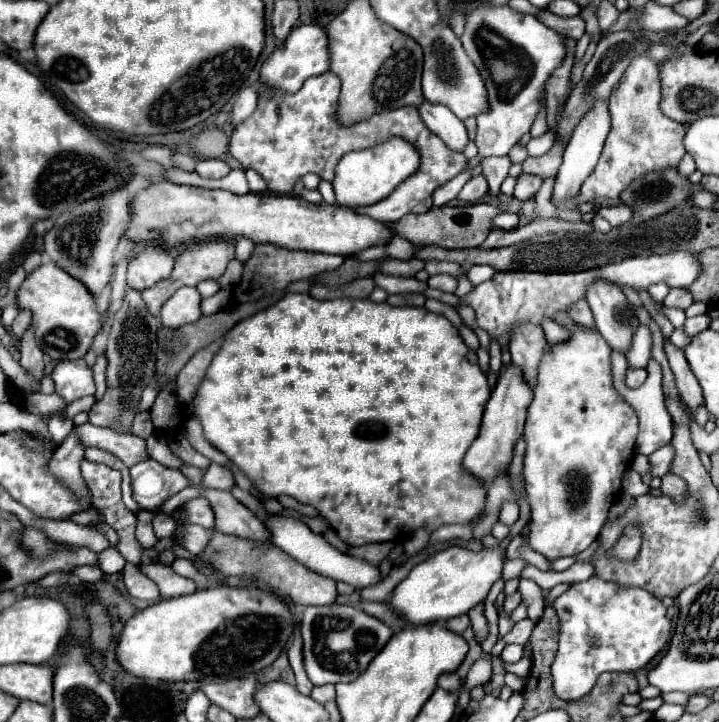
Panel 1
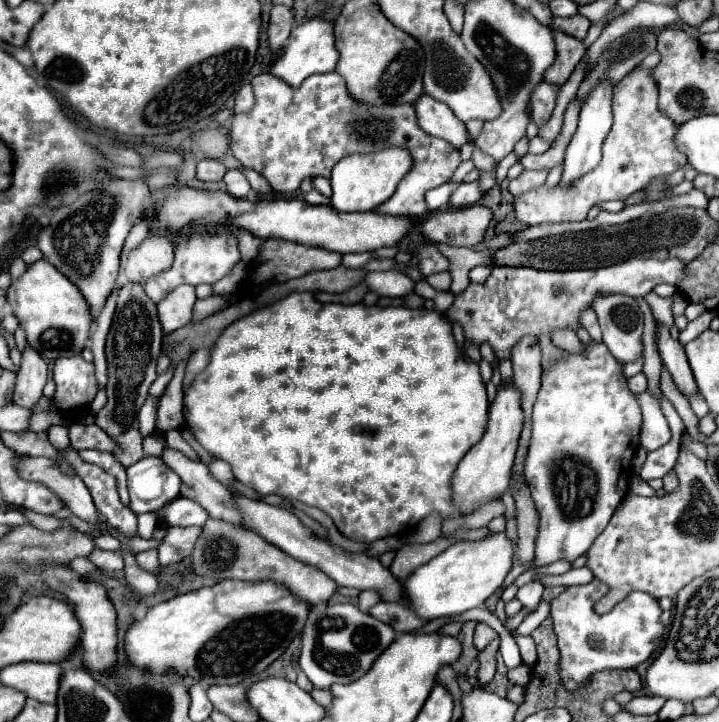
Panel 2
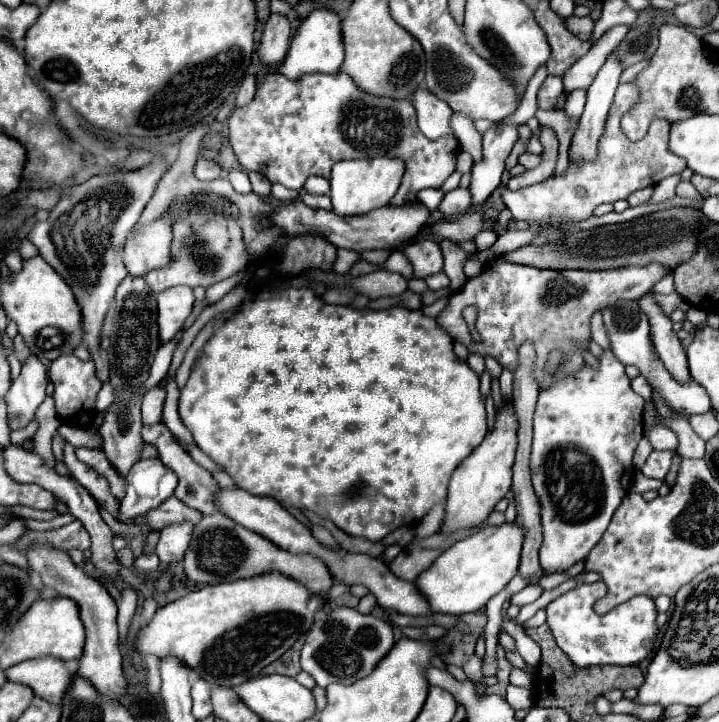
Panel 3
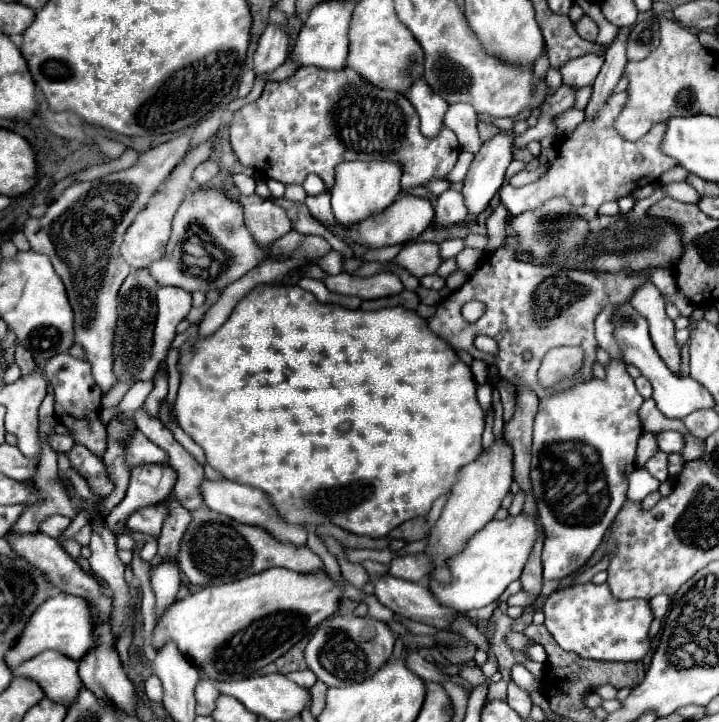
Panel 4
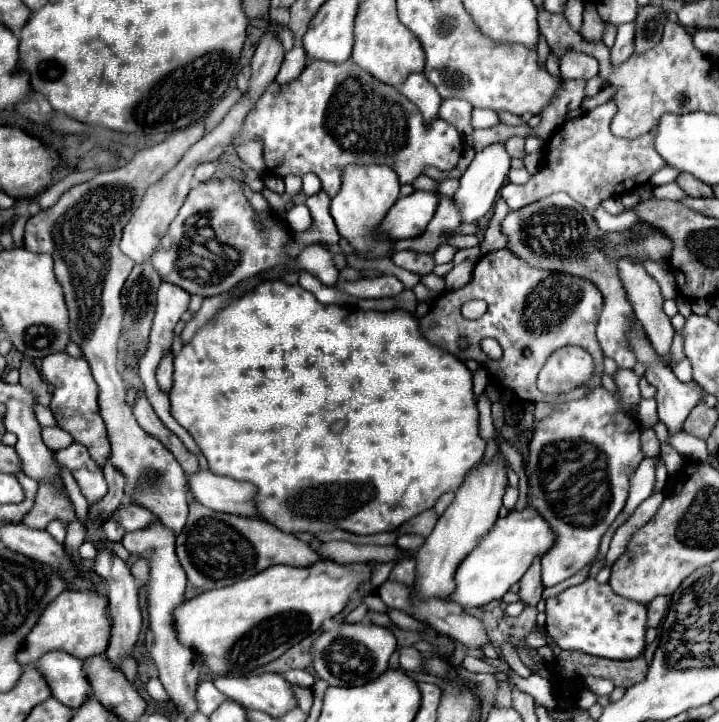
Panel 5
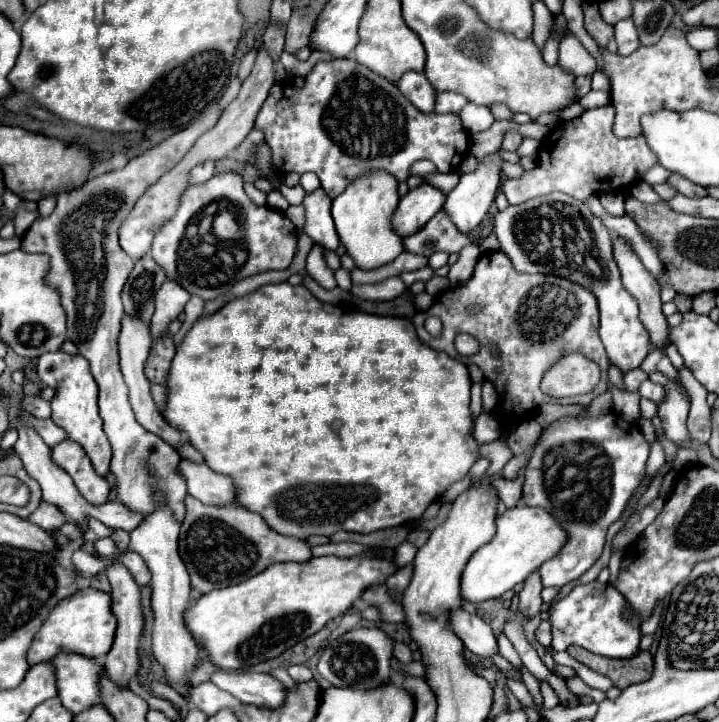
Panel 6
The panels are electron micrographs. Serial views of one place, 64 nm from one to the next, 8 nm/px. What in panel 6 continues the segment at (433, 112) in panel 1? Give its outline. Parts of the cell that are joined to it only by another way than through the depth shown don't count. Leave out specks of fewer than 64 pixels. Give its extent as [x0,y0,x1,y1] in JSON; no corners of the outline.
[398,72,436,114]

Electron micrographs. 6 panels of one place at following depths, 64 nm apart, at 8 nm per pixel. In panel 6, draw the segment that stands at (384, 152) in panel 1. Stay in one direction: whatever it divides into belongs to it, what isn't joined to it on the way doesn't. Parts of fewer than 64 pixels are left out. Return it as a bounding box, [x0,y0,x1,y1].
[332,170,404,270]

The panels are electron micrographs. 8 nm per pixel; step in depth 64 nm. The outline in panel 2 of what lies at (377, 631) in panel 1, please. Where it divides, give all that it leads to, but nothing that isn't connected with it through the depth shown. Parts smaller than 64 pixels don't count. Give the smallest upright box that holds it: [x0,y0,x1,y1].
[298,604,396,688]

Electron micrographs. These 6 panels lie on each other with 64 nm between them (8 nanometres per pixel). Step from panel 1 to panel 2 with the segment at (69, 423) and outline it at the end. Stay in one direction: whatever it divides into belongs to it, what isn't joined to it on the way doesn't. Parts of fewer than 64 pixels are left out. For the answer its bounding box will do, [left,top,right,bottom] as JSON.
[47,425,70,452]

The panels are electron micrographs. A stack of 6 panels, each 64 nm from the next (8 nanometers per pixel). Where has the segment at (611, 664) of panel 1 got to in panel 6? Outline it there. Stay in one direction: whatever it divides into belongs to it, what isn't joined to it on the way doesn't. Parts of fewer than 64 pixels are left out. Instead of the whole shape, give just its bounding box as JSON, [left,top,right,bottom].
[550,580,642,658]

